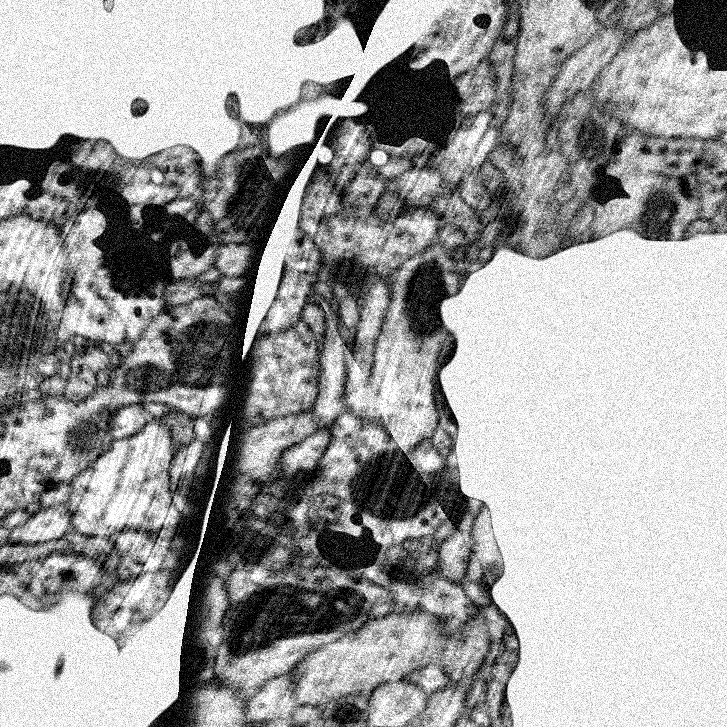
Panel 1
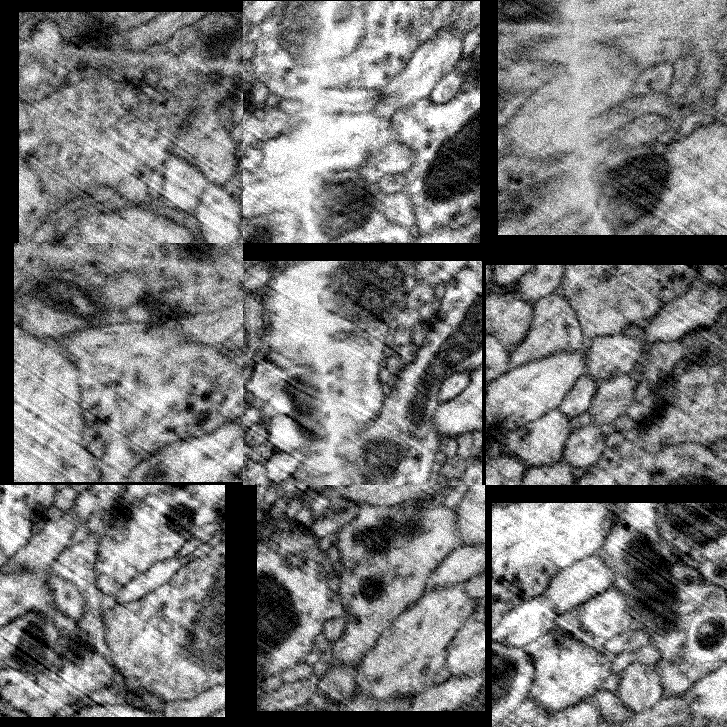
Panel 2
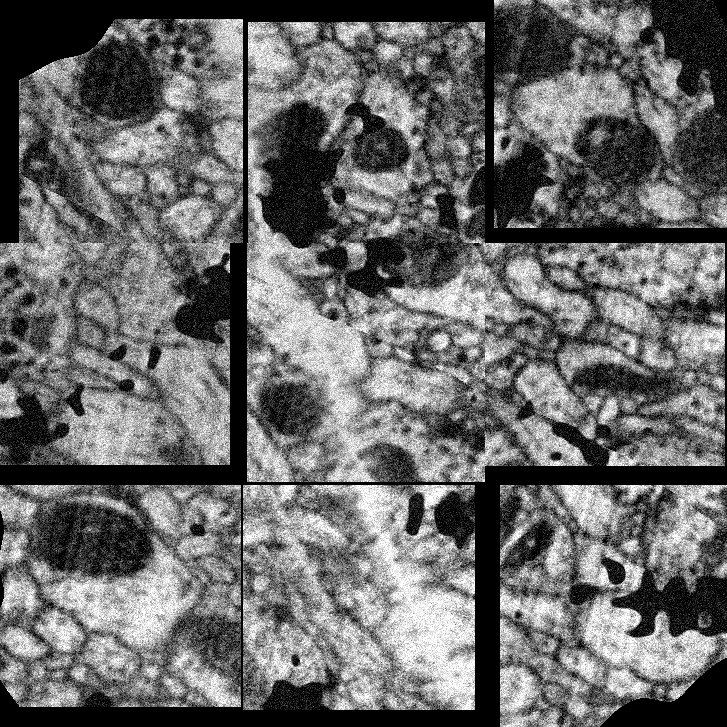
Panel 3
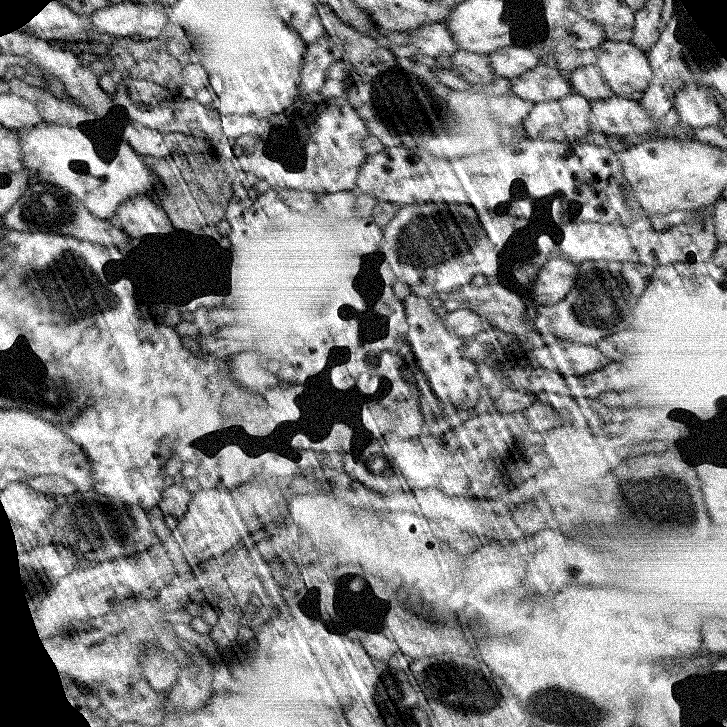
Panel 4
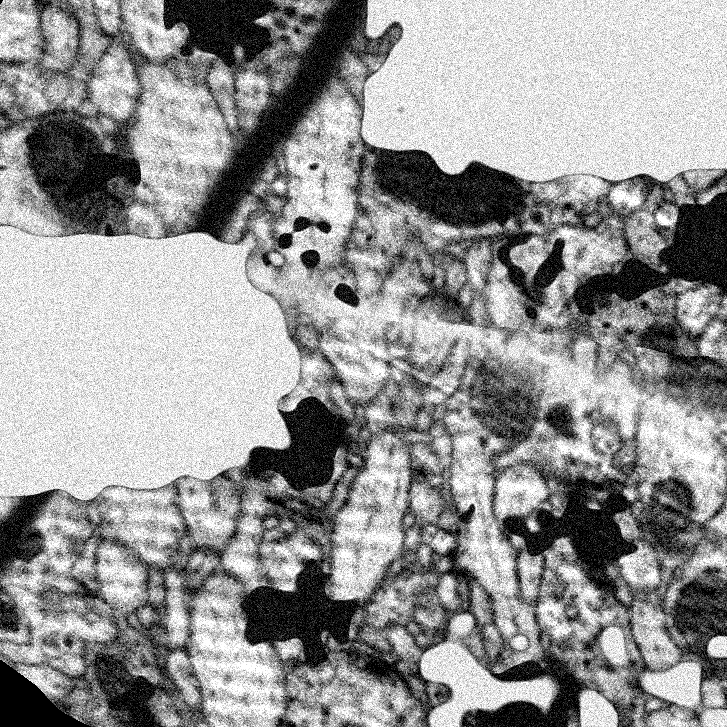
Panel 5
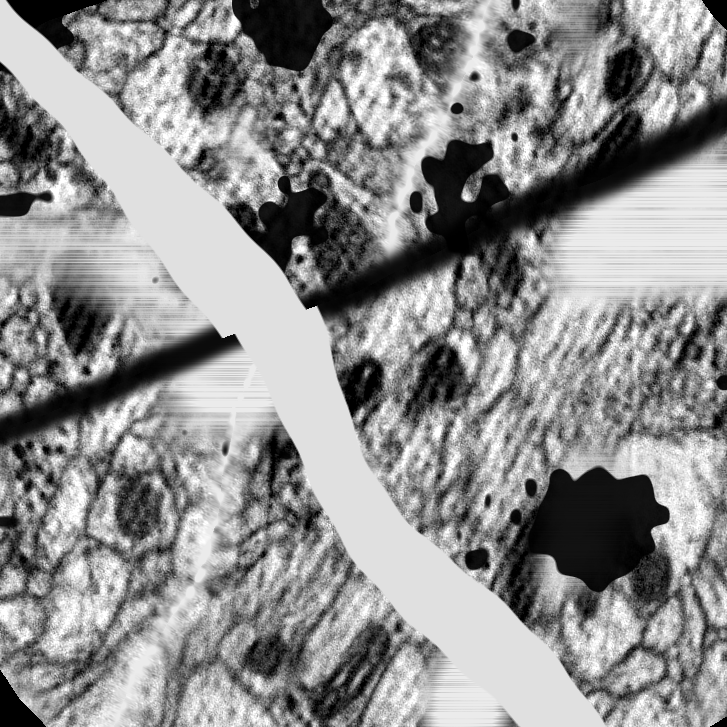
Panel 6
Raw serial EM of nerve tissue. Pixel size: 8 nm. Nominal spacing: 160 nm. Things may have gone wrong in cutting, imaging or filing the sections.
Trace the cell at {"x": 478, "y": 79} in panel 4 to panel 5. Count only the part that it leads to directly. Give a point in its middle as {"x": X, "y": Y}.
{"x": 646, "y": 245}

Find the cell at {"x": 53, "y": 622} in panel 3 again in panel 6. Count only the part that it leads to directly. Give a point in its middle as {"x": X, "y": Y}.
{"x": 640, "y": 669}

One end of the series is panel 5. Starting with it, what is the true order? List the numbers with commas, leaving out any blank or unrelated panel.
5, 3, 2, 1, 6, 4

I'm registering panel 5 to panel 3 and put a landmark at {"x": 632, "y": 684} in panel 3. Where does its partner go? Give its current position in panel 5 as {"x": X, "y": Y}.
{"x": 191, "y": 708}

